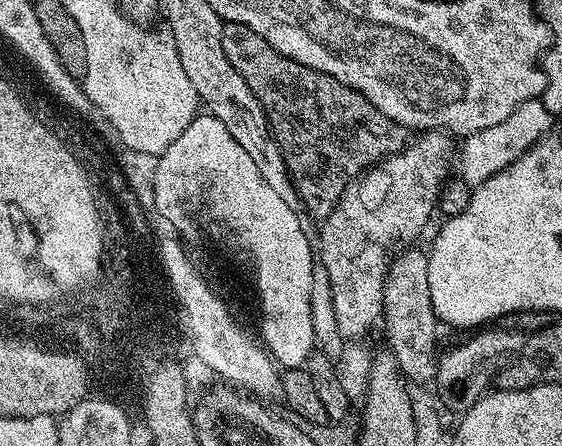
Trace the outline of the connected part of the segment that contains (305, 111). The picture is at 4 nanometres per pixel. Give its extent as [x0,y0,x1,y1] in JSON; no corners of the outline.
[220,22,408,218]

